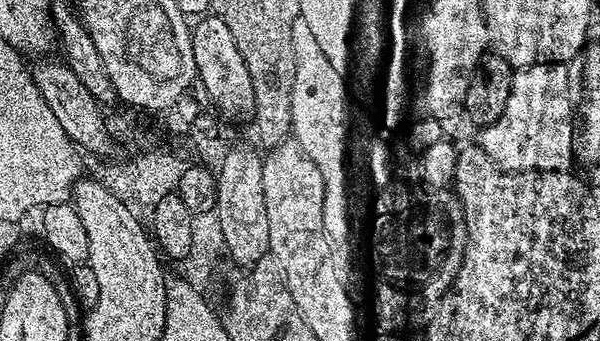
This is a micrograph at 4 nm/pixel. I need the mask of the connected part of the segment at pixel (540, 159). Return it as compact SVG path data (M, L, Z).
M541 62L535 66L523 66L514 70L512 92L500 120L481 127L477 145L501 170L570 170L575 161L576 102L568 88L568 65L560 62Z

